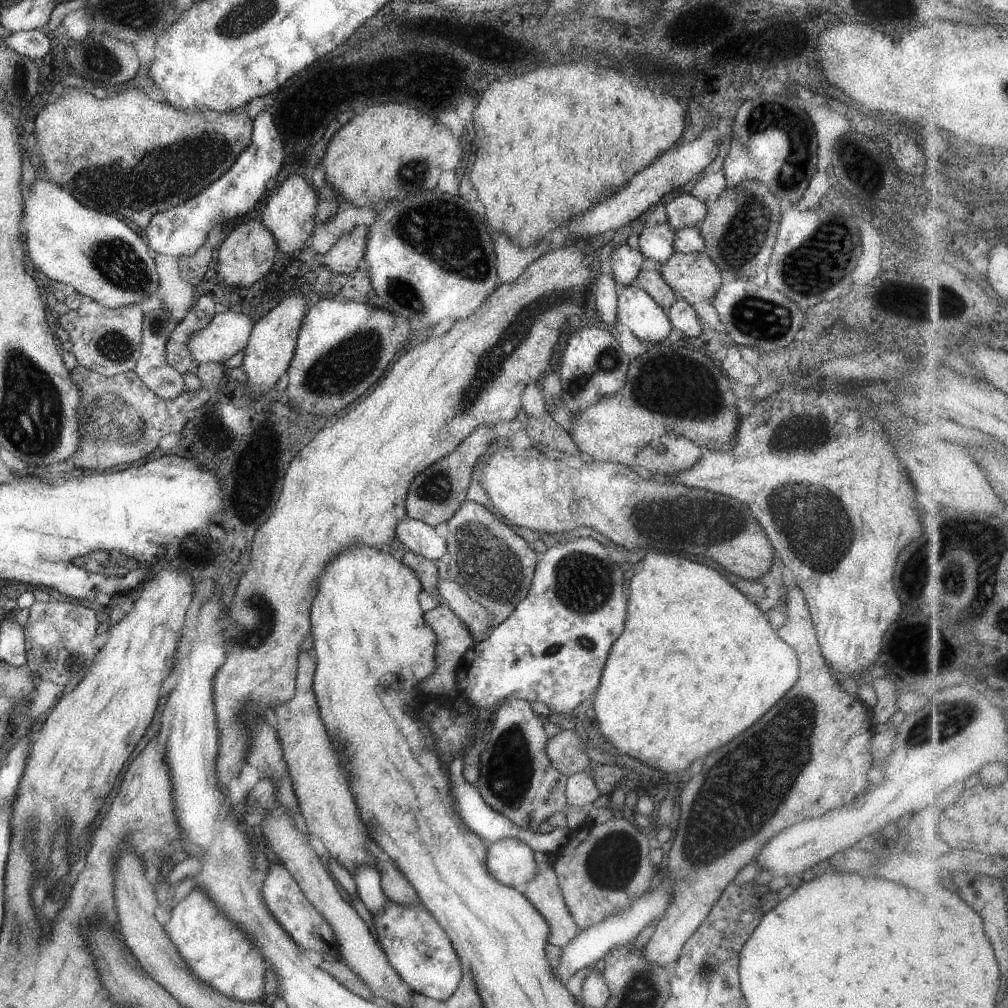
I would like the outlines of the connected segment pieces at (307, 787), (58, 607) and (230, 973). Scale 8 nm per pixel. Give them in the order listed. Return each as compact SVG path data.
M299 651L293 696L285 704L275 704L272 708L276 718L276 735L297 798L301 827L311 836L319 838L329 856L351 873L359 866L375 867L374 853L367 850L374 845L369 840L365 824L359 820L359 812L347 784L347 774L339 764L339 750L331 744L327 728L319 716L312 689L314 664L305 651Z
M49 600L46 603L34 601L29 606L29 615L22 627L25 634L26 666L29 672L42 680L63 686L70 691L87 674L93 656L97 652L91 640L100 632L97 630L95 612L71 602Z
M194 886L169 911L170 918L162 928L195 978L211 986L217 994L237 1002L254 1003L263 994L267 960L263 960L255 944L231 920L227 920L215 904L211 904L203 890Z

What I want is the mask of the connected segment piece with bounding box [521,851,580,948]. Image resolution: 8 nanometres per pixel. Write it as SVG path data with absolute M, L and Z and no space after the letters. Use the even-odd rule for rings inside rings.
M535 852L537 874L527 882L521 893L547 922L549 926L547 943L563 948L571 938L579 934L580 928L575 924L564 904L557 886L557 876L548 858L548 854Z

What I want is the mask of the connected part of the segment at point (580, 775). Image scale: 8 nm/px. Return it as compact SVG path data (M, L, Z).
M589 768L572 774L566 780L565 798L567 798L567 811L589 808L591 802L597 799L600 792L595 788Z

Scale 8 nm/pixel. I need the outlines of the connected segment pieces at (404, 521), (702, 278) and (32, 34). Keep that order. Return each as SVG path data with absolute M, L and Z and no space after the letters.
M407 516L399 520L394 534L397 545L427 560L438 560L446 552L446 540L432 526Z
M703 252L674 253L660 264L658 273L671 290L679 292L683 300L690 305L695 302L710 302L712 296L721 285L720 269L715 263Z
M40 29L14 31L11 36L5 38L2 45L36 63L49 51L49 40L46 33L41 32Z

